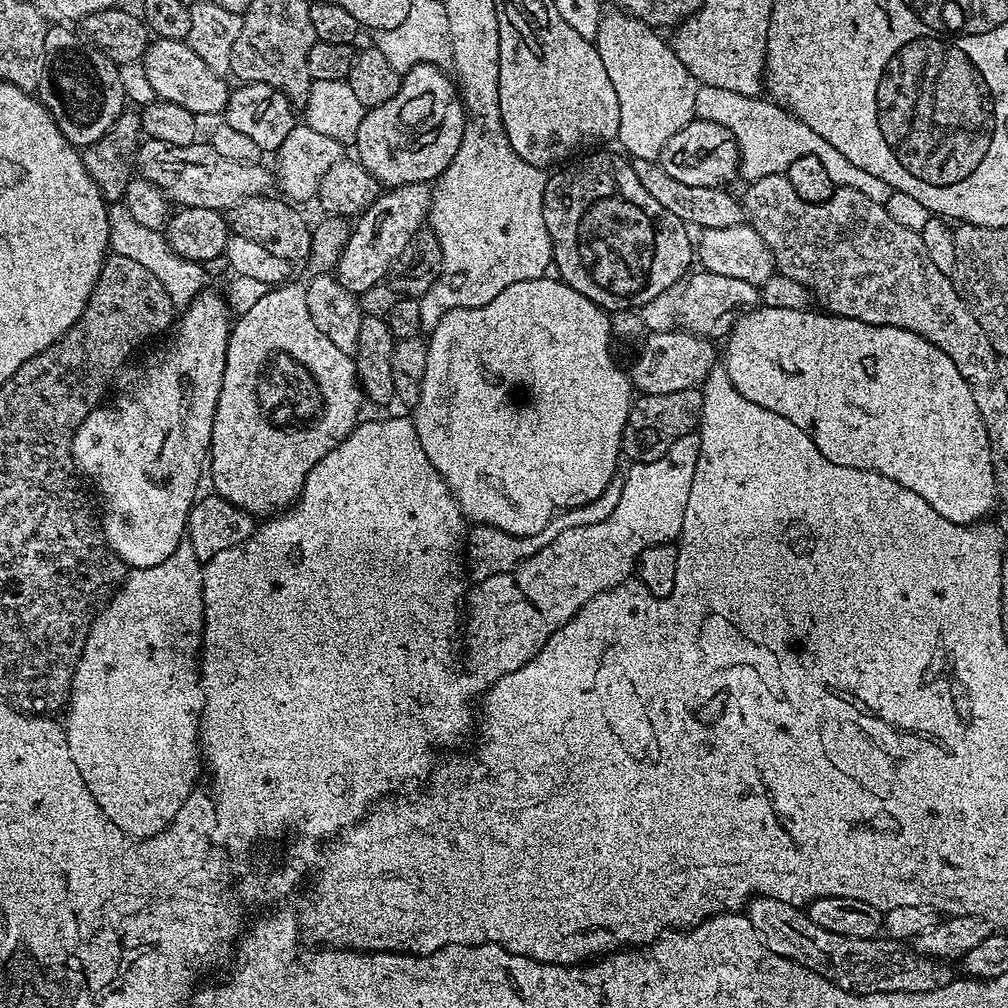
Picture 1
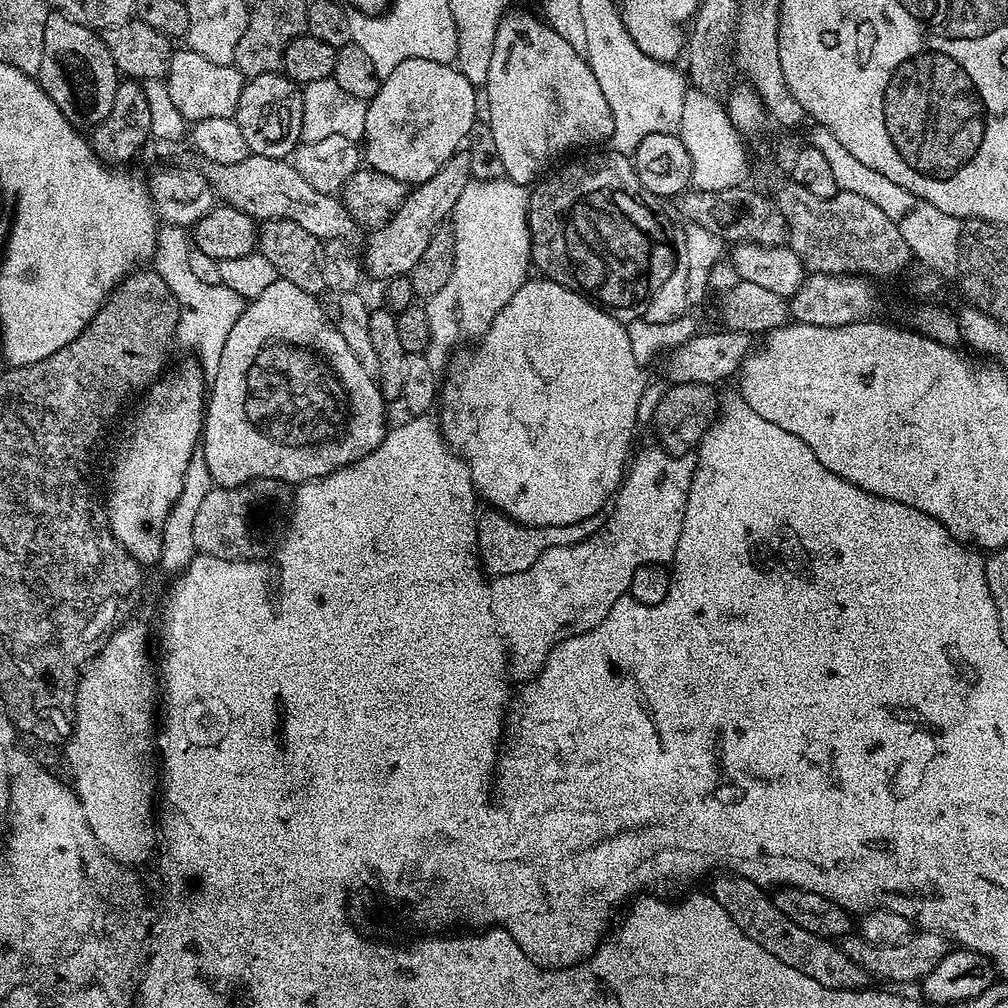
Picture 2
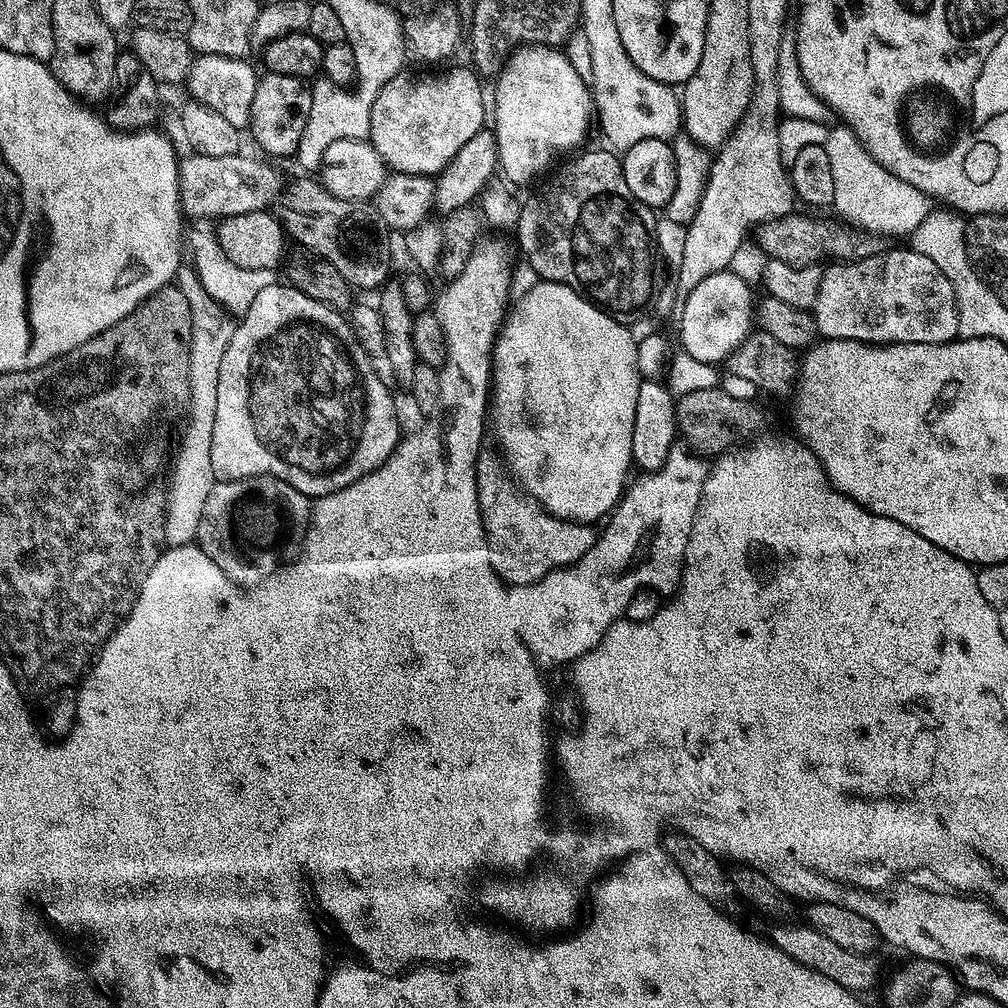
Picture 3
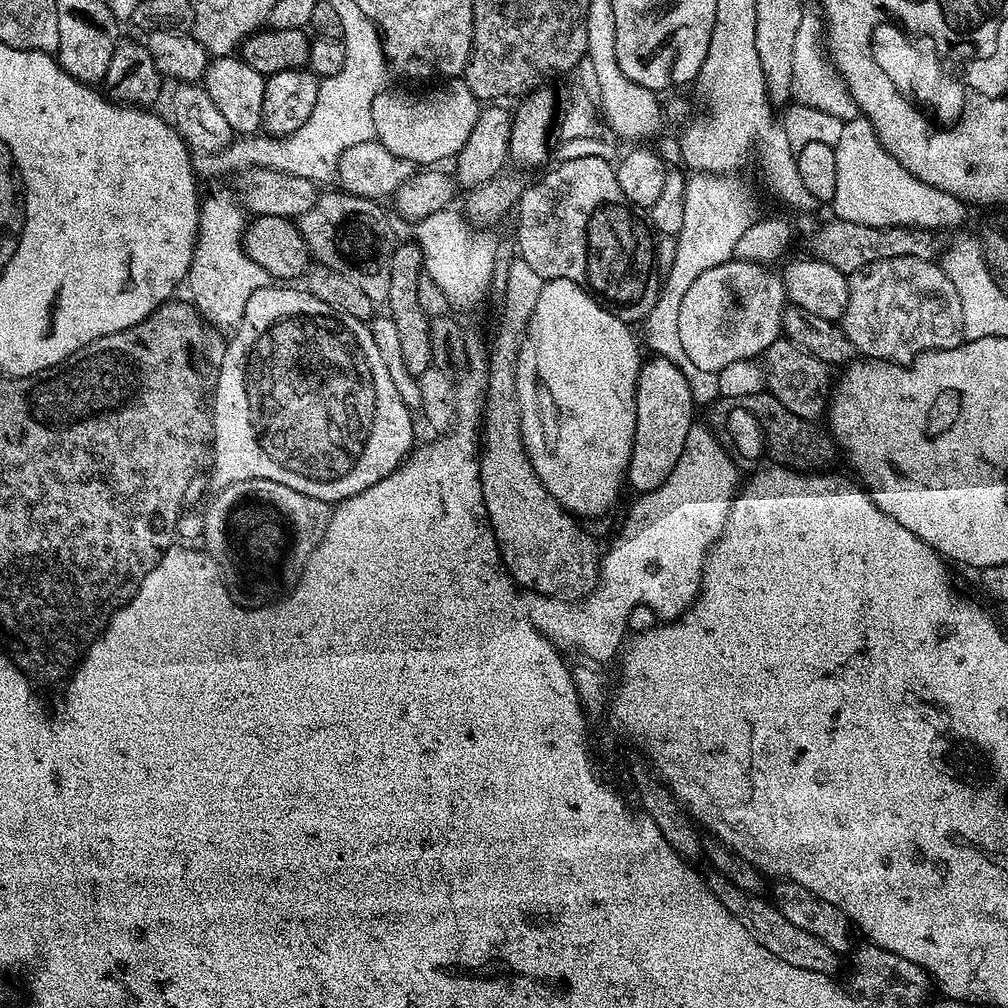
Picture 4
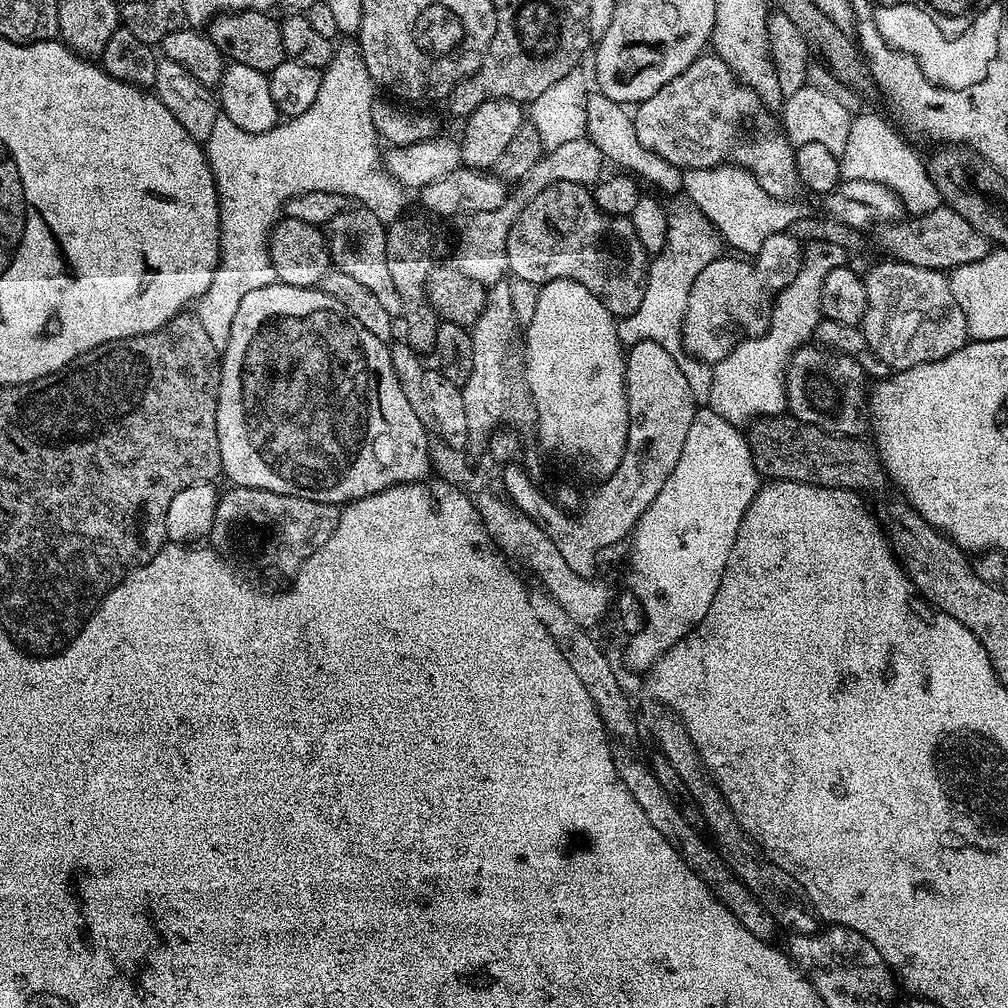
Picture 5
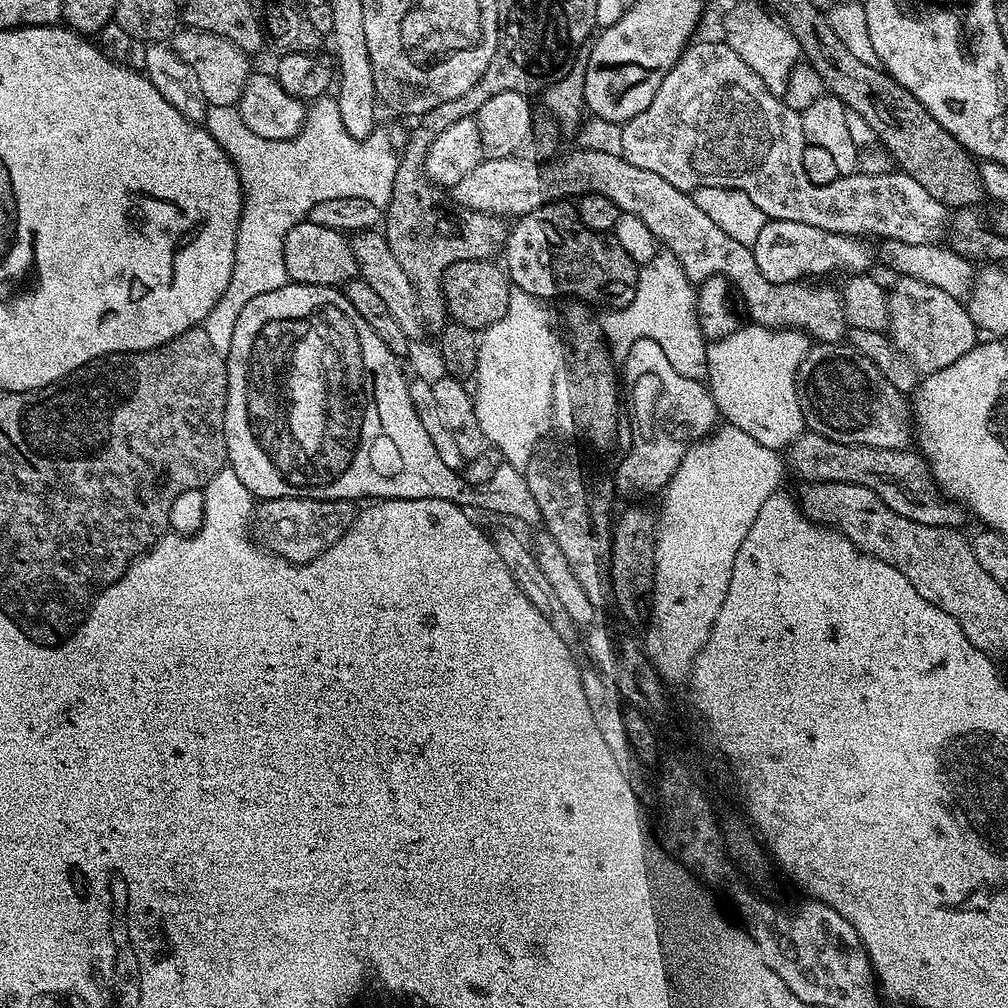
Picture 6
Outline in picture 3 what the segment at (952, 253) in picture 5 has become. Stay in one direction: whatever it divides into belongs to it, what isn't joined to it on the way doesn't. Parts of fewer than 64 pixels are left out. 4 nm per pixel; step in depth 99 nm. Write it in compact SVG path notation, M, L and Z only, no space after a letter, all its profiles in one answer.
M782 216L776 220L767 220L759 225L754 232L754 241L758 247L765 253L768 260L781 260L790 266L804 268L807 264L819 265L823 262L847 262L849 260L865 260L871 256L877 255L881 251L881 237L876 234L865 235L866 238L860 238L858 235L836 225L830 224L826 220L815 220L812 216Z

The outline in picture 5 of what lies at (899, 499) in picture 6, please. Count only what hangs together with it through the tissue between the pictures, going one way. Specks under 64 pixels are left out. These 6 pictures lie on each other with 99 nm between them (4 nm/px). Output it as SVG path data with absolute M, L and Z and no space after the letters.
M791 414L766 416L751 425L750 443L754 466L769 481L789 480L819 488L849 488L851 492L880 492L890 481L880 456L871 443L850 436L835 436L818 426L804 424Z

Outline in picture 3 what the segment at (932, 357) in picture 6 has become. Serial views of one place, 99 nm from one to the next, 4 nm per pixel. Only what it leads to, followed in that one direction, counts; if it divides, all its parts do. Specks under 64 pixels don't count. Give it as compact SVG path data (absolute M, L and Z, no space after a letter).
M911 246L886 252L865 260L832 262L821 271L816 301L810 309L817 333L825 340L862 340L867 344L949 344L957 339L958 302L950 278L926 254L918 254Z

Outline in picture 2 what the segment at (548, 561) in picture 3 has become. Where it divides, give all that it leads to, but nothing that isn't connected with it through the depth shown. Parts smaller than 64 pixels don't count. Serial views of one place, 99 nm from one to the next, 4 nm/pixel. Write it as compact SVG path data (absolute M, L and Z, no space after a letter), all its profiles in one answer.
M489 507L487 511L481 511L477 515L476 533L481 565L485 573L492 578L530 570L530 566L538 562L543 552L554 546L570 546L590 538L602 527L606 519L605 513L599 512L582 522L574 522L566 526L531 528L529 524L519 524L517 520L511 520L505 512L499 512L497 508Z

